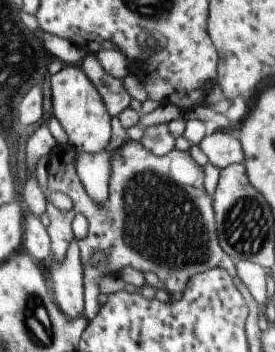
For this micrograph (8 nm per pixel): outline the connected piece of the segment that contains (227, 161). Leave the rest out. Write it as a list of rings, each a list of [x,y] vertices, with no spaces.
[[[212,128],[198,142],[197,146],[207,160],[220,170],[233,163],[241,163],[243,153],[239,141],[227,136],[228,129]]]

